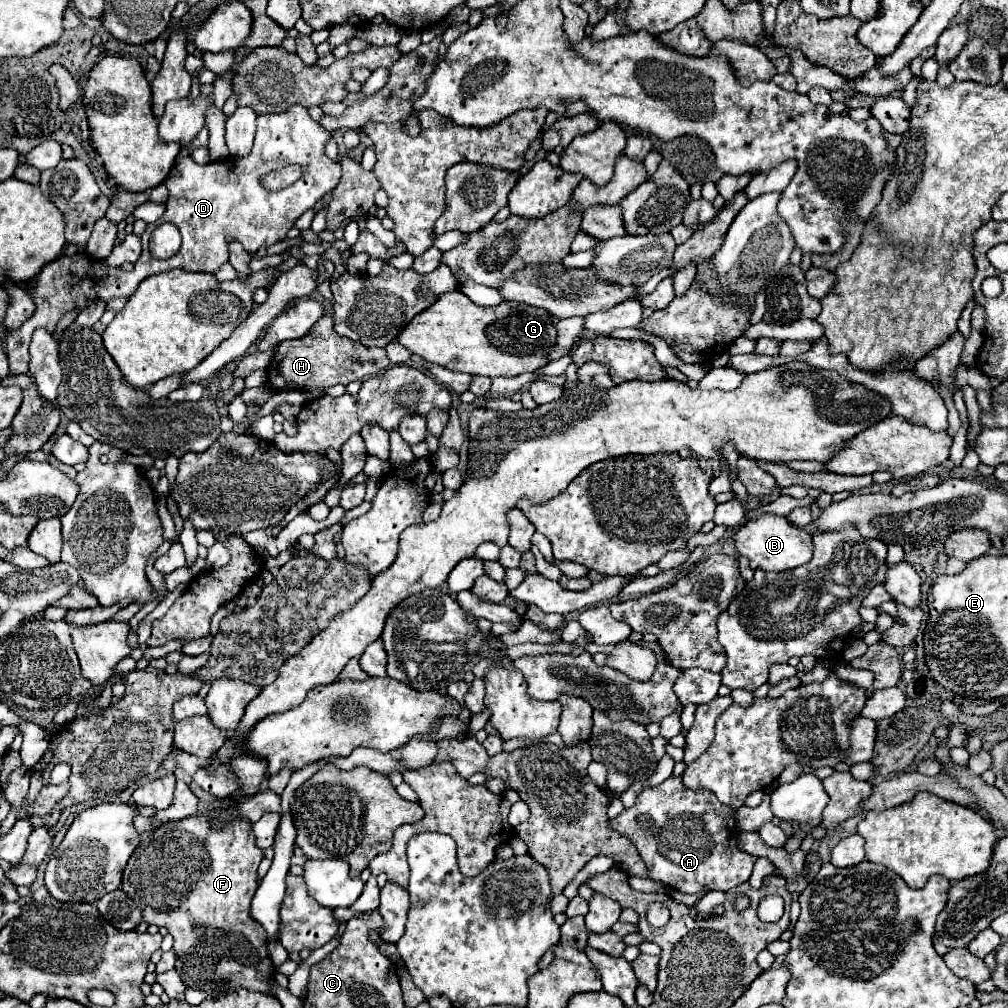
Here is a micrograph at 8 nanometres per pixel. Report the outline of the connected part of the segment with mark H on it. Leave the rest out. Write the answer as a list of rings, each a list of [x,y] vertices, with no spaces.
[[[323,315],[311,329],[309,335],[293,341],[285,341],[277,345],[277,353],[273,357],[269,369],[269,383],[277,391],[293,391],[293,389],[313,389],[313,387],[331,387],[337,383],[351,383],[371,375],[377,375],[389,367],[389,359],[385,349],[369,349],[359,345],[357,341],[349,341],[349,337],[341,337],[333,329],[333,319]]]

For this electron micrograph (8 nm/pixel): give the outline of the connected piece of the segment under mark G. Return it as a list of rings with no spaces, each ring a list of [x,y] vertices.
[[[461,291],[445,293],[435,301],[425,313],[419,313],[399,335],[399,343],[411,353],[421,355],[425,361],[447,367],[451,371],[461,371],[469,375],[487,375],[487,377],[515,377],[525,371],[537,371],[549,363],[549,353],[557,341],[555,317],[539,307],[529,307],[521,303],[499,303],[495,307],[479,307]]]

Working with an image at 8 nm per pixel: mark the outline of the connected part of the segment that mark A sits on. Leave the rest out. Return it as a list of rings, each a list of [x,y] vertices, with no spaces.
[[[671,775],[661,785],[637,793],[633,807],[609,819],[613,831],[627,837],[649,869],[649,877],[671,885],[681,893],[699,893],[703,887],[727,891],[751,877],[757,857],[739,851],[735,809],[717,801],[705,789],[689,789],[681,777]]]

